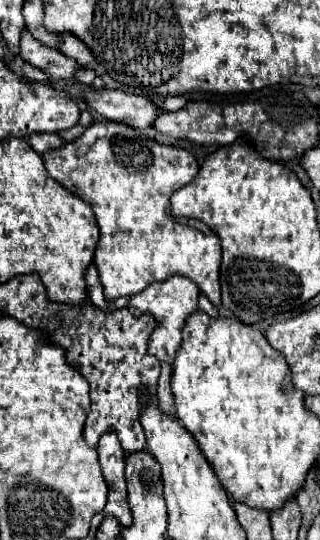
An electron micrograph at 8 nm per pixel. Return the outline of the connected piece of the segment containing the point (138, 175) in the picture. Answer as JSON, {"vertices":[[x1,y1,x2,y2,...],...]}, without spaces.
{"vertices":[[105,120,87,126,85,132,77,136,77,140,67,142,51,152,45,152,43,162,51,178,55,178,61,186,69,188,69,192,77,194,93,208,99,226,99,242,95,248,93,262,99,270,99,278,105,288,107,300,115,300,119,296,133,296,151,282,165,280,171,274,181,274,191,278,215,306,221,304,219,294,221,240,201,220,175,218,169,212,171,194,177,188,189,184,199,172,199,164,191,152,179,146,161,144,155,138,147,138,139,130,129,128,121,122]]}

